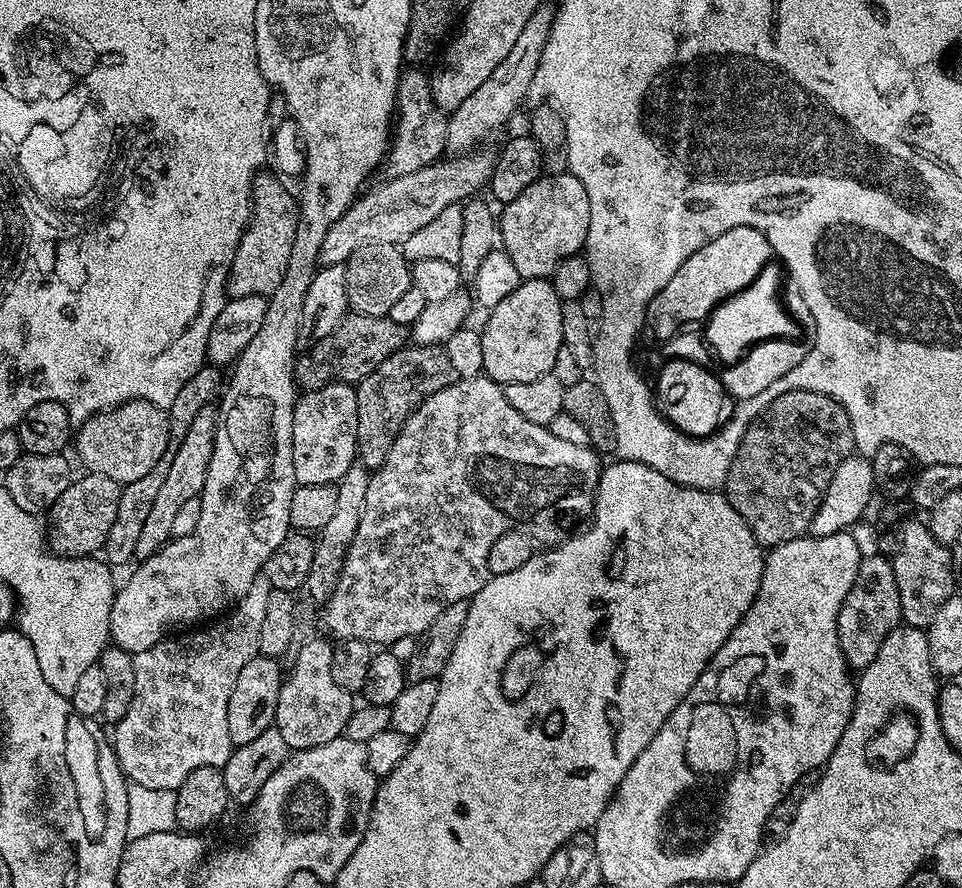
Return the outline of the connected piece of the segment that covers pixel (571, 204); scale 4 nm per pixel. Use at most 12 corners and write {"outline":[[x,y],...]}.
{"outline":[[541,175],[498,216],[523,279],[584,247],[586,186]]}

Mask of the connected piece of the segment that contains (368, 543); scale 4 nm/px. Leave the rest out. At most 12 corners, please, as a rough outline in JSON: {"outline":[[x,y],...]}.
{"outline":[[483,374],[370,475],[323,605],[391,646],[469,601],[490,546],[563,544],[602,471]]}

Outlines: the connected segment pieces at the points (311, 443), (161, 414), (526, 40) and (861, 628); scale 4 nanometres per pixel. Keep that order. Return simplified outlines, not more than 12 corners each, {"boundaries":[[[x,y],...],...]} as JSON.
{"boundaries":[[[350,384],[294,410],[297,485],[335,485],[357,463]],[[131,400],[79,425],[74,448],[121,486],[150,474],[168,414]],[[530,14],[490,78],[448,116],[446,148],[467,154],[525,103],[552,33]],[[887,555],[865,556],[838,610],[849,669],[874,662],[900,627]]]}

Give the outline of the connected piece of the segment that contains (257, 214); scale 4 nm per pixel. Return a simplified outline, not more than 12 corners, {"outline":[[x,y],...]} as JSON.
{"outline":[[261,171],[228,272],[229,297],[271,296],[290,266],[300,206]]}

